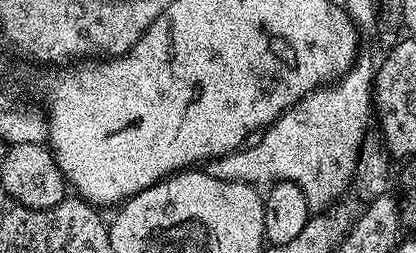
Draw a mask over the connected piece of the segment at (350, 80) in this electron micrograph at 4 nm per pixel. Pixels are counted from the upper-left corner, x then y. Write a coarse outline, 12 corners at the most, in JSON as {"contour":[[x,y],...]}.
{"contour":[[376,59],[290,106],[217,180],[342,199],[373,112]]}

